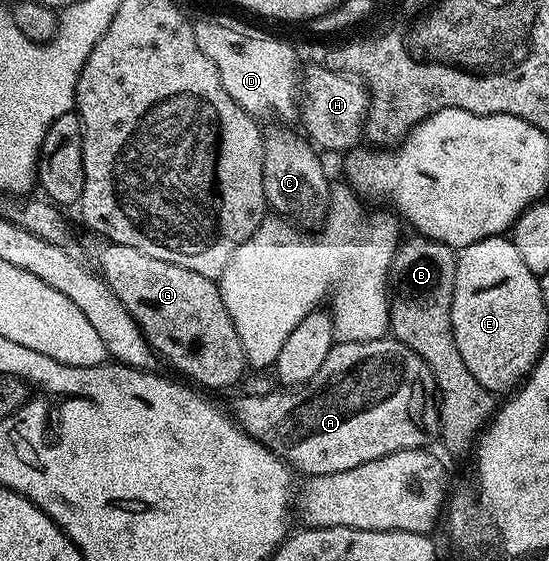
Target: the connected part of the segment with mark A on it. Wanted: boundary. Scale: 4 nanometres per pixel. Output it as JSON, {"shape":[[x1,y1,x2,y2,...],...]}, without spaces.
{"shape":[[386,336,367,340,366,342,343,342,334,341,331,352,327,352,327,360,323,360,319,372,311,376,309,382,297,388,276,388,270,394,253,394,250,398,241,398,234,406,231,406,237,423,244,428,249,435,259,444,263,444,271,452,275,452,277,458,281,458,289,463,294,471,302,470,305,476,314,474,330,474,331,472,347,472,347,468,359,468,359,464,367,464,371,460,379,460,396,450,420,450,428,447,432,438,436,439,439,434,441,424,441,412,438,399,435,397,435,387,433,385,433,373,429,371,429,365,423,361,411,348,407,348,398,338]]}

